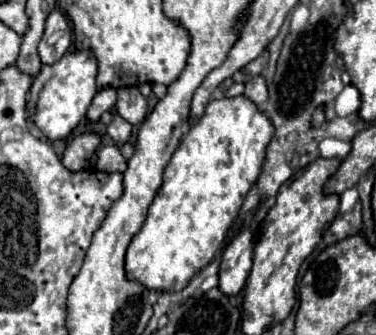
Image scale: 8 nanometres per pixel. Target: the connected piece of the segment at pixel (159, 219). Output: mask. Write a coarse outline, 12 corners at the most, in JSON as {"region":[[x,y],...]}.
{"region":[[247,96],[189,126],[127,248],[179,292],[225,242],[273,130]]}

